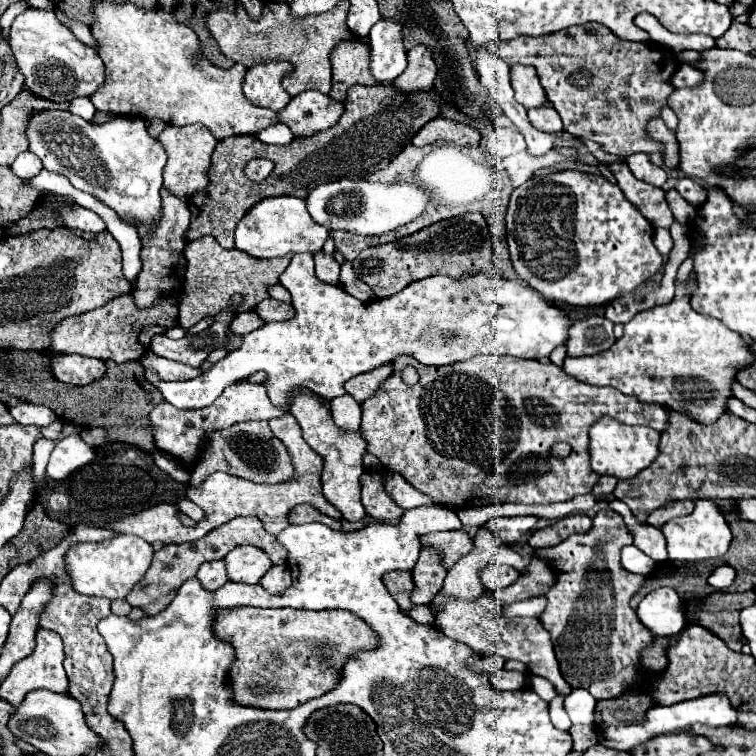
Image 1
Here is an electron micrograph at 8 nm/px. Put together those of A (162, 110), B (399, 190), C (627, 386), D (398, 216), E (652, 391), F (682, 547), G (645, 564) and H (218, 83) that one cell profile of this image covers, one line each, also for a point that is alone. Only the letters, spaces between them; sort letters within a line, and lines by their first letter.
A H
B D
C E
F
G

